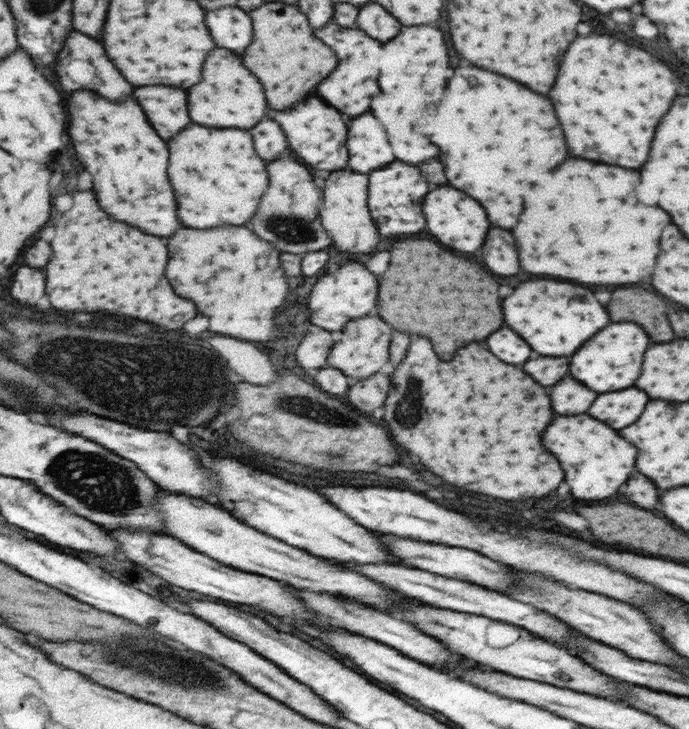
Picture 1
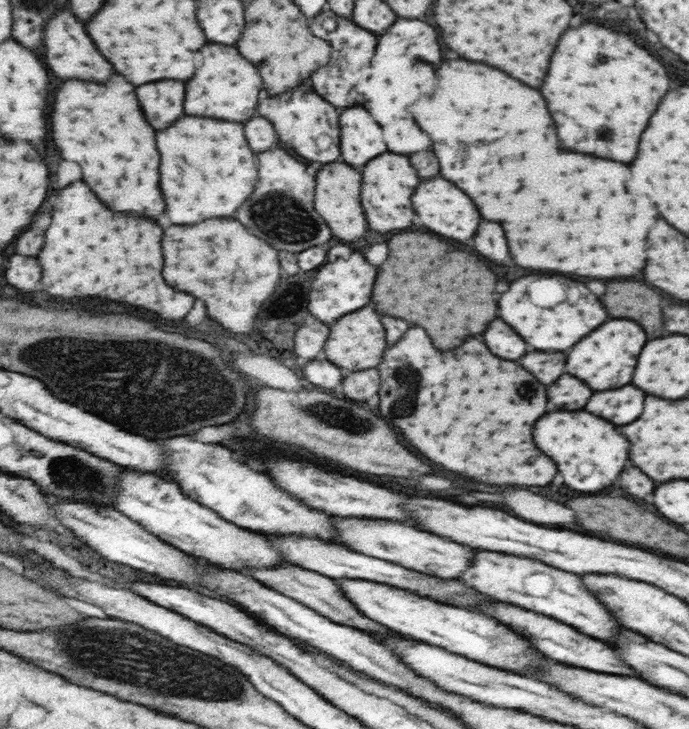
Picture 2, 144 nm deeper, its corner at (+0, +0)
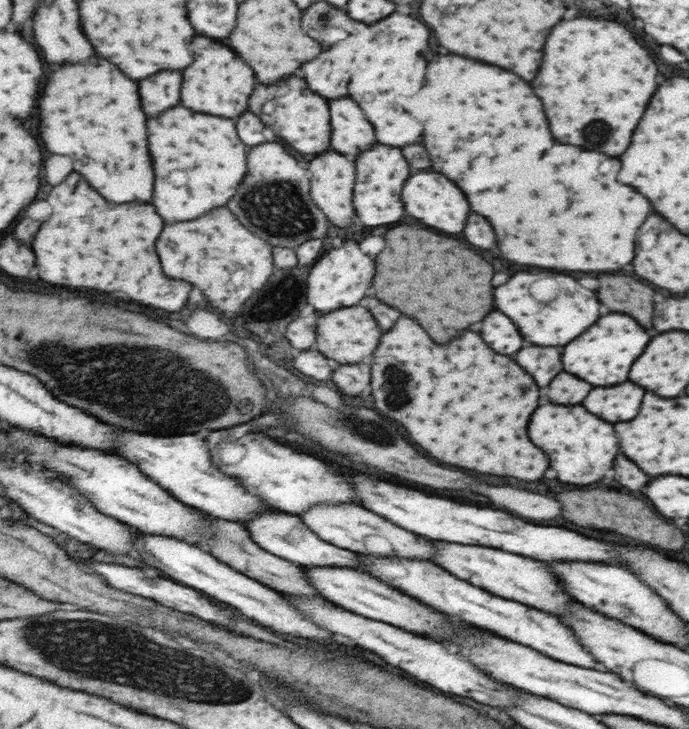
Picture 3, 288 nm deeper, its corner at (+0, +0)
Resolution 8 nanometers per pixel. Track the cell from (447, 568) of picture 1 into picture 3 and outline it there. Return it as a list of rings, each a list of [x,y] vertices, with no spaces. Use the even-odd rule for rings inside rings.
[[[337,504],[337,506],[313,506],[309,512],[301,514],[303,524],[307,528],[315,528],[323,540],[331,540],[331,544],[339,544],[339,548],[347,548],[351,552],[379,556],[379,558],[405,558],[405,560],[427,560],[435,556],[435,546],[413,532],[407,532],[385,518],[351,504]]]

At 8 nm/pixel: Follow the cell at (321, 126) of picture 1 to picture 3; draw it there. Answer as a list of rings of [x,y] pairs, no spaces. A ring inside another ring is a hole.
[[[291,76],[291,80],[283,80],[283,84],[263,86],[259,84],[259,92],[255,92],[255,100],[251,100],[251,112],[267,124],[275,136],[279,136],[285,144],[289,144],[299,154],[323,154],[329,148],[331,128],[329,128],[329,108],[327,100],[307,90],[305,80]],[[273,102],[273,114],[263,112],[263,104]]]

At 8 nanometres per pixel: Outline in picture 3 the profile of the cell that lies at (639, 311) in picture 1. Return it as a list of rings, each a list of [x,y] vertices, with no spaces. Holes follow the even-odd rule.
[[[601,274],[599,280],[599,296],[603,296],[603,304],[611,312],[621,312],[635,316],[643,328],[651,330],[651,314],[653,314],[653,290],[641,282],[635,282],[629,276],[613,276]]]

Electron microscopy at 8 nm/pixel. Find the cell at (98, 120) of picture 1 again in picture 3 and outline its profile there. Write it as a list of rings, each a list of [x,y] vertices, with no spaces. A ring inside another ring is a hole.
[[[93,58],[91,62],[87,64],[77,64],[77,66],[59,66],[57,72],[51,74],[49,82],[47,82],[47,92],[45,92],[45,98],[43,98],[43,104],[39,104],[41,112],[43,112],[43,118],[41,118],[41,134],[43,134],[43,140],[47,144],[47,148],[53,152],[53,154],[65,154],[65,156],[71,156],[73,162],[75,162],[75,170],[81,172],[93,188],[97,188],[101,192],[101,196],[105,196],[107,200],[111,202],[117,202],[117,204],[127,204],[127,202],[145,202],[145,204],[153,204],[153,186],[155,186],[155,170],[153,170],[153,156],[151,156],[151,150],[149,150],[149,130],[147,130],[147,116],[143,112],[143,106],[141,106],[141,96],[139,96],[139,84],[129,80],[115,64],[111,64],[109,60],[105,58],[99,58],[99,64],[97,64],[97,58]]]

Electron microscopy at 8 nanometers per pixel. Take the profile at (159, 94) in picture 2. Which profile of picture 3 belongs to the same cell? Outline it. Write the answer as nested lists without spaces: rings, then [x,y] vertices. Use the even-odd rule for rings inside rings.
[[[213,38],[195,40],[195,64],[187,68],[187,72],[159,72],[159,76],[151,76],[151,80],[141,80],[141,96],[143,96],[143,108],[147,116],[159,116],[161,112],[175,108],[181,104],[181,86],[183,86],[183,106],[205,112],[213,116],[227,116],[235,118],[247,112],[251,90],[255,88],[255,78],[251,72],[251,66],[231,48],[219,44]]]

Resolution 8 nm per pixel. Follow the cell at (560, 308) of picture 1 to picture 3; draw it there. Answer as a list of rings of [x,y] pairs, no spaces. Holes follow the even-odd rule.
[[[517,272],[505,284],[495,288],[495,304],[499,304],[499,312],[511,316],[511,320],[519,324],[519,332],[523,332],[523,340],[535,346],[565,346],[599,318],[599,302],[591,290],[581,288],[573,278],[559,276],[559,274],[553,274],[561,288],[559,296],[551,302],[537,302],[531,296],[529,288],[537,278],[545,278],[545,276],[547,272],[539,272],[539,274]]]

